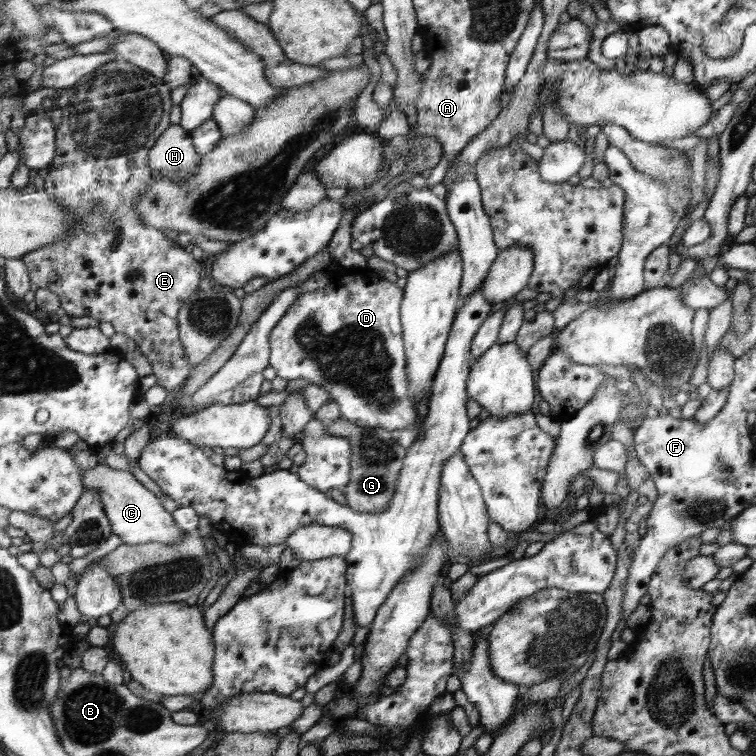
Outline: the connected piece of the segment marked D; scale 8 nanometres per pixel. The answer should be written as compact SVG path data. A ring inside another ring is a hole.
M346 271L346 278L348 282L346 284L340 284L335 280L330 282L324 288L318 288L314 291L304 292L300 295L300 298L286 310L284 316L278 321L278 324L272 329L269 334L270 354L269 363L272 368L275 368L279 377L286 380L298 380L298 378L304 378L311 384L320 385L330 393L330 398L335 403L340 405L341 416L346 420L355 422L358 426L368 428L382 427L386 430L404 430L405 428L411 428L416 424L416 418L418 418L417 405L414 398L411 398L410 393L410 380L406 377L406 357L404 356L404 341L403 341L403 323L402 312L400 306L402 305L402 288L398 288L396 284L392 282L386 282L382 280L380 276L372 276L372 278L362 278L362 276L348 276Z

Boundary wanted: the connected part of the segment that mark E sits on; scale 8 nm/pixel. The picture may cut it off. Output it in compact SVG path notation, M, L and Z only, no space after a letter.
M116 56L116 59L104 64L104 66L100 66L100 69L96 69L90 76L80 78L74 89L70 90L69 95L68 104L62 109L62 123L57 132L56 158L50 168L47 168L48 176L44 178L44 188L56 201L67 207L67 212L79 222L79 225L75 228L75 237L73 239L58 241L38 250L33 250L31 253L26 253L21 258L22 262L27 266L30 280L35 288L48 288L48 290L57 294L60 300L60 308L63 308L71 317L92 316L92 318L96 318L100 322L109 322L114 327L115 332L126 334L130 343L132 343L132 347L137 347L148 358L148 362L153 368L153 374L157 378L157 384L163 386L166 390L174 390L174 392L178 390L180 392L183 386L186 385L187 378L190 377L194 366L191 366L191 363L187 361L189 358L187 358L186 347L183 346L180 339L178 316L182 307L200 288L202 266L185 249L182 250L180 246L174 244L174 241L168 240L160 232L160 229L145 225L143 219L140 219L135 211L136 203L153 183L152 170L150 170L150 151L154 148L155 142L170 126L170 120L168 120L168 114L170 114L170 108L172 108L170 87L161 78L156 78L151 72L144 71L142 68L136 67L135 64L128 63L127 60Z

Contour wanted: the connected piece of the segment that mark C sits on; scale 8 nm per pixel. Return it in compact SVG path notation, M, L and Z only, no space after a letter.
M98 461L94 469L83 470L83 485L85 489L92 489L100 496L104 513L110 520L112 533L122 539L122 545L174 545L188 536L180 530L174 516L163 508L162 500L146 489L131 471L111 469L106 462Z

